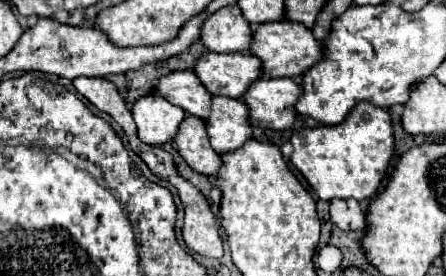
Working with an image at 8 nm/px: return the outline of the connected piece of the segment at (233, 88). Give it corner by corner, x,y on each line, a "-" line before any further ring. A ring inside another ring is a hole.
207,52
195,74
213,96
243,98
253,82
261,78
261,62
253,54
215,54

